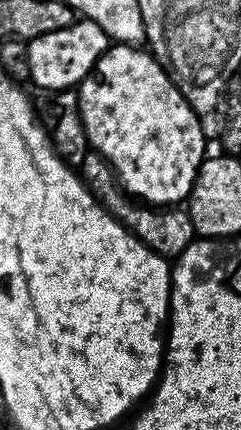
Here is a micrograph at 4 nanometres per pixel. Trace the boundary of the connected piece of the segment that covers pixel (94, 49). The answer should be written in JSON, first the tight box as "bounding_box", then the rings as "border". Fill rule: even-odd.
{"bounding_box":[27,19,108,92],"border":[[[77,19],[76,23],[62,30],[50,30],[38,38],[27,41],[28,76],[37,85],[37,89],[49,92],[63,88],[75,89],[92,72],[92,67],[108,51],[108,35],[92,20]]]}

